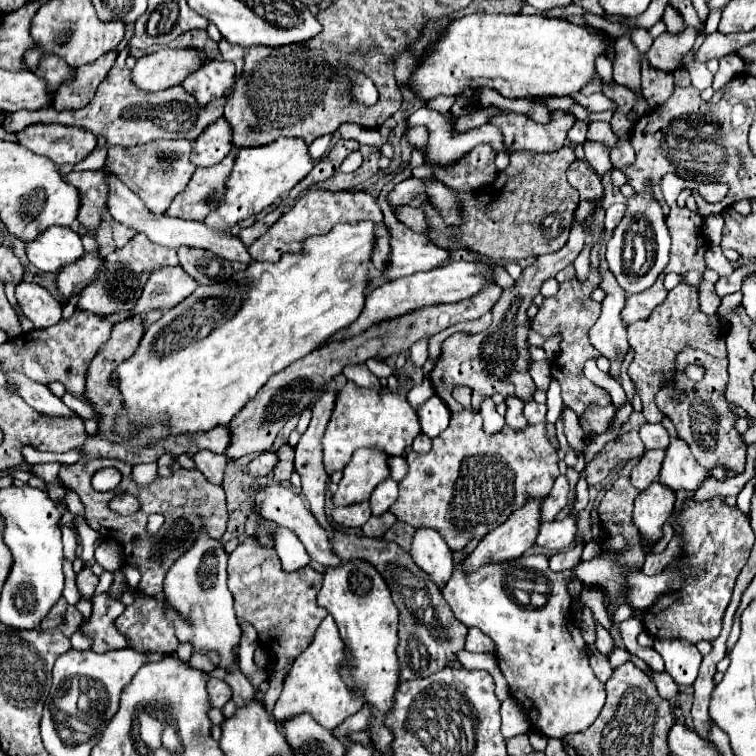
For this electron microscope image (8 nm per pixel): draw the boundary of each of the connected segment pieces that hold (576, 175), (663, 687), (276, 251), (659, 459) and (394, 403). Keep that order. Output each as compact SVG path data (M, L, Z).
M575 160L571 164L571 168L567 170L567 178L569 182L579 190L581 200L575 212L575 222L583 222L587 216L587 210L591 208L589 198L603 198L603 186L601 186L601 178L589 168L589 164L585 160Z
M653 672L651 674L651 680L655 682L655 686L657 686L657 690L659 690L659 694L663 696L663 698L667 698L667 700L673 700L673 698L677 698L677 684L673 682L673 678L667 674L667 672L663 672L663 674L657 674L657 672Z
M321 188L307 190L307 194L297 198L295 204L267 230L267 234L263 234L255 244L251 244L249 252L251 252L253 260L275 262L275 260L279 260L279 256L283 256L283 252L301 252L303 242L309 236L327 234L331 230L331 226L335 226L335 222L357 224L359 220L371 220L373 224L377 224L377 228L375 228L377 238L375 238L375 248L373 248L371 261L378 273L382 274L391 246L389 246L387 230L383 228L385 226L383 214L377 206L377 200L373 196L369 196L367 192L327 192L327 190L321 190Z
M647 450L645 456L641 458L641 462L633 468L631 484L639 492L647 490L657 480L661 464L663 464L663 458L665 458L665 450Z
M399 376L399 390L389 390L387 386L381 390L359 388L347 382L339 388L337 404L323 434L323 464L327 474L343 470L351 460L357 448L377 448L389 456L403 454L407 446L421 432L419 418L413 406L407 400L407 392L413 388L413 382L407 376Z

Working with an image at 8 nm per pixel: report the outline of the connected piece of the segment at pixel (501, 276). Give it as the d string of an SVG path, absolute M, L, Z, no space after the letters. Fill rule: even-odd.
M499 266L499 268L491 268L491 270L493 270L493 274L495 274L493 280L503 289L510 288L515 283L514 279L502 266Z

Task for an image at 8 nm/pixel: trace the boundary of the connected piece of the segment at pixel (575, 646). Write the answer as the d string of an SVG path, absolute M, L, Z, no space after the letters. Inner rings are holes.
M463 554L463 558L453 564L453 576L449 578L447 586L441 592L459 622L463 622L465 626L477 626L483 634L487 634L495 642L495 648L497 648L495 656L497 656L503 676L507 678L511 696L525 710L525 714L529 716L529 722L535 726L535 730L547 738L561 740L567 734L581 732L583 728L593 724L605 704L605 684L601 684L597 680L597 676L593 674L593 670L589 666L585 642L573 626L571 598L567 594L567 578L571 576L571 572L567 572L567 570L551 572L549 564L547 564L547 556L541 556L541 554L519 556L513 560L499 562L499 564L483 564L481 568L477 568L473 572L467 572L463 568L465 558L467 558L467 554ZM519 576L525 576L525 580L533 580L533 582L541 582L539 576L547 578L543 584L543 586L547 586L545 588L547 602L543 606L533 606L531 594L523 592L519 588L519 584L515 584L519 580Z

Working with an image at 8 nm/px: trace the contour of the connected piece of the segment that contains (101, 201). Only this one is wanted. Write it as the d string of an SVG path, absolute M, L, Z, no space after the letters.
M105 168L93 170L93 172L69 172L63 176L67 184L79 190L77 220L89 232L95 232L95 228L101 224L101 212L107 210L105 208L107 186L103 184L103 176L107 176Z

